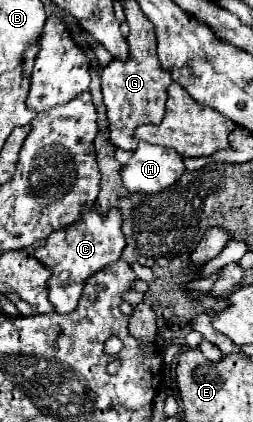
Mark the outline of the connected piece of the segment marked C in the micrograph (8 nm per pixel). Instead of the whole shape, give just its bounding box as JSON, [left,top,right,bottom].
[34,208,126,314]

